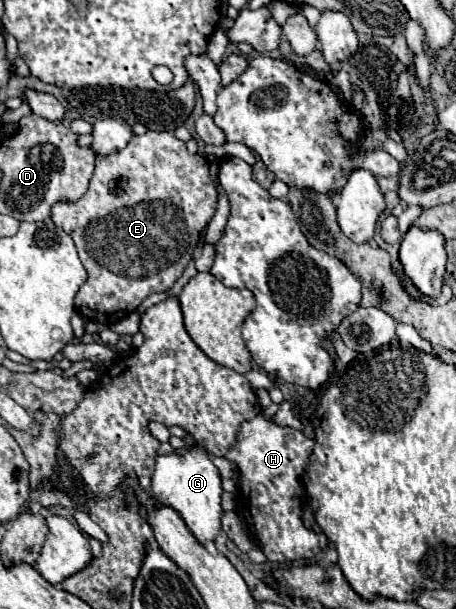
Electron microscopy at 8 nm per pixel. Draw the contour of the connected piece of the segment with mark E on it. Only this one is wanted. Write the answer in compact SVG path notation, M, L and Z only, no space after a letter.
M172 133L134 135L126 149L96 159L88 191L74 203L52 207L52 221L66 231L78 249L78 257L88 271L86 283L76 293L76 311L88 321L112 325L130 315L150 293L166 291L182 275L194 257L200 235L216 211L218 191L208 173L204 155L190 155L186 143Z

